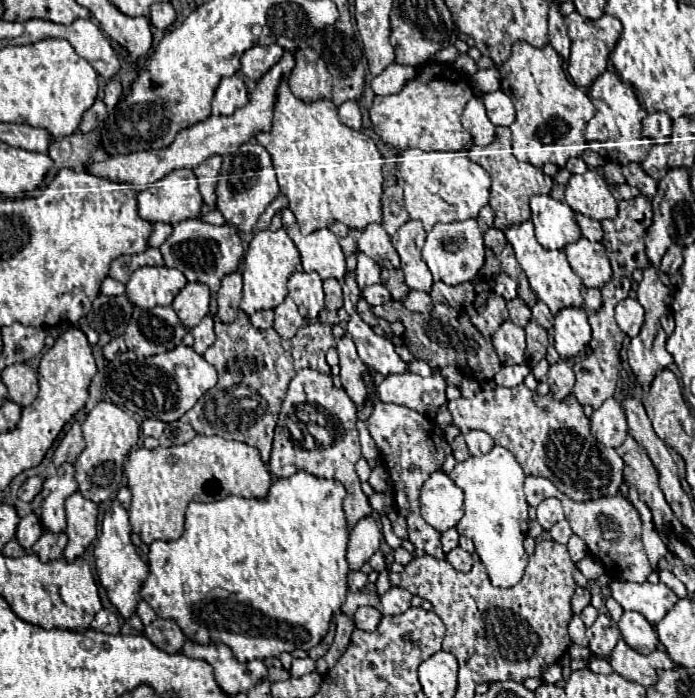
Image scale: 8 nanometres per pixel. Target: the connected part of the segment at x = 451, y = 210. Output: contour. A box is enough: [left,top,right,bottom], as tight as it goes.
[397,149,489,231]

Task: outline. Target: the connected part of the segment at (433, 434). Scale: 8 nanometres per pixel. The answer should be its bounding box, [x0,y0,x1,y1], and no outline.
[369,401,445,559]

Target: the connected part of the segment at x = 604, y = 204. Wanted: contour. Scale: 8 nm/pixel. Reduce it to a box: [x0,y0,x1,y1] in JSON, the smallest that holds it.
[565,171,617,221]

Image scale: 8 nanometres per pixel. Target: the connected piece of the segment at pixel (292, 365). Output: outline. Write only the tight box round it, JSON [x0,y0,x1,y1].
[180,311,335,463]

